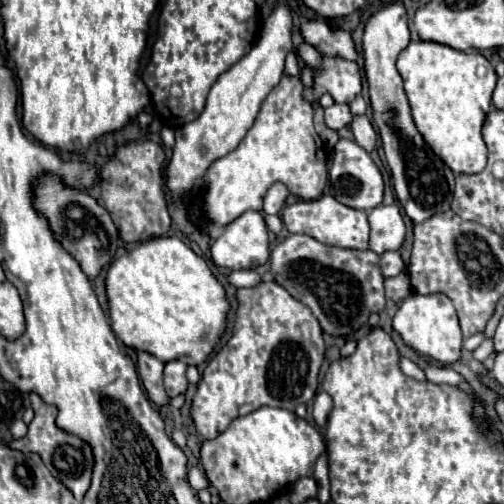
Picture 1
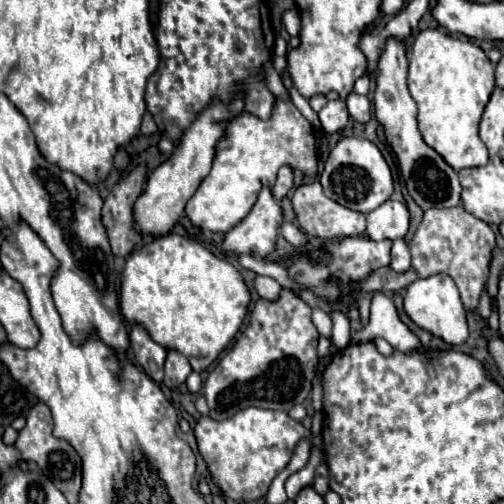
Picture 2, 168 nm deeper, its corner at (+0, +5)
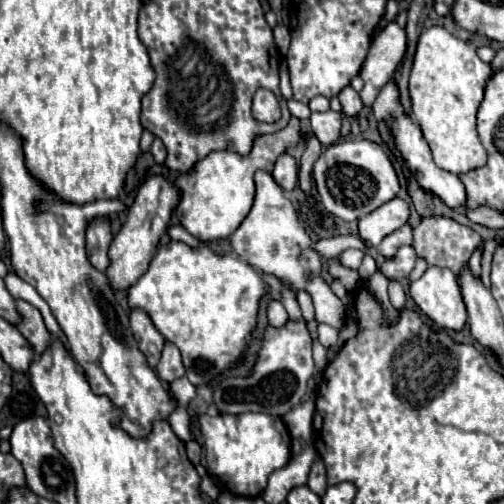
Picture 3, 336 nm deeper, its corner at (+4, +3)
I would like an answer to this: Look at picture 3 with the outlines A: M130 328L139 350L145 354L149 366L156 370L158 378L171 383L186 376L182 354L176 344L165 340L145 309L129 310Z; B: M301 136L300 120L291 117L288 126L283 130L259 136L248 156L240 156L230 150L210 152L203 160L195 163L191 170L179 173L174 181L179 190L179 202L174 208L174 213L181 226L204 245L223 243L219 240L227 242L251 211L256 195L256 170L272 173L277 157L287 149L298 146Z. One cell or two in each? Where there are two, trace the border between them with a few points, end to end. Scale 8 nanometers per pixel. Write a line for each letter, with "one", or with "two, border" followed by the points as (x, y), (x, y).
A: two, border (166, 341), (163, 344), (160, 357), (154, 369)
B: one

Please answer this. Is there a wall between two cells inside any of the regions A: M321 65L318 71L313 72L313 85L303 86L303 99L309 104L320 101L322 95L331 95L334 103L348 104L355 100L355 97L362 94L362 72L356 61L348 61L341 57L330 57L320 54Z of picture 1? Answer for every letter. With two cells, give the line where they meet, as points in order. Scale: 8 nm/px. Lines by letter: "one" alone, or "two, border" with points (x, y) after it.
A: one

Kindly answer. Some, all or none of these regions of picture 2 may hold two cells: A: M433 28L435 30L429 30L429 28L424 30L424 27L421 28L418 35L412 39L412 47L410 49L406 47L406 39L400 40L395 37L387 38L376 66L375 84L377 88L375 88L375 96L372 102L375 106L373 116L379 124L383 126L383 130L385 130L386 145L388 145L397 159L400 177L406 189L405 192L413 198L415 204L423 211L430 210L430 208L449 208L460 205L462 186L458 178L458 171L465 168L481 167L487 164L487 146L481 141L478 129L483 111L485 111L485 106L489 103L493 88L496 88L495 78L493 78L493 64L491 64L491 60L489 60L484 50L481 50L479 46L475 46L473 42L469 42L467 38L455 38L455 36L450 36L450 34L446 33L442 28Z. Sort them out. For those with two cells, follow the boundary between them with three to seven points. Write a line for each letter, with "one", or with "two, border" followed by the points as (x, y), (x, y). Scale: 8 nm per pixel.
A: two, border (409, 49), (406, 55), (405, 80), (416, 105), (420, 135), (457, 171)

